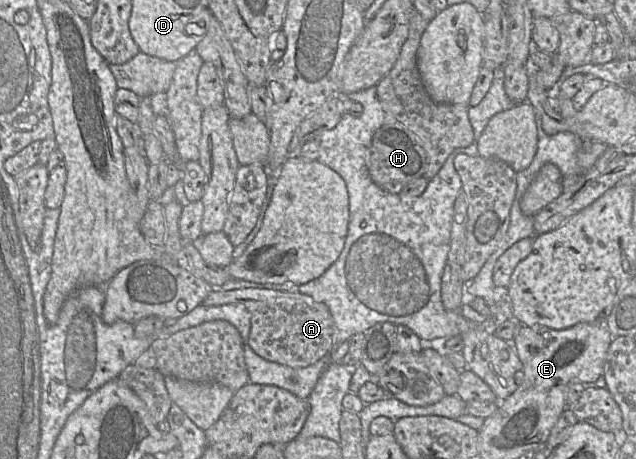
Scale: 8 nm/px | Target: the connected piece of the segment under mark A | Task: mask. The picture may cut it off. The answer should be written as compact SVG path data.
M214 288L202 306L243 304L251 315L248 345L260 357L292 368L315 364L333 349L334 321L328 307L310 296L263 288L224 291Z

